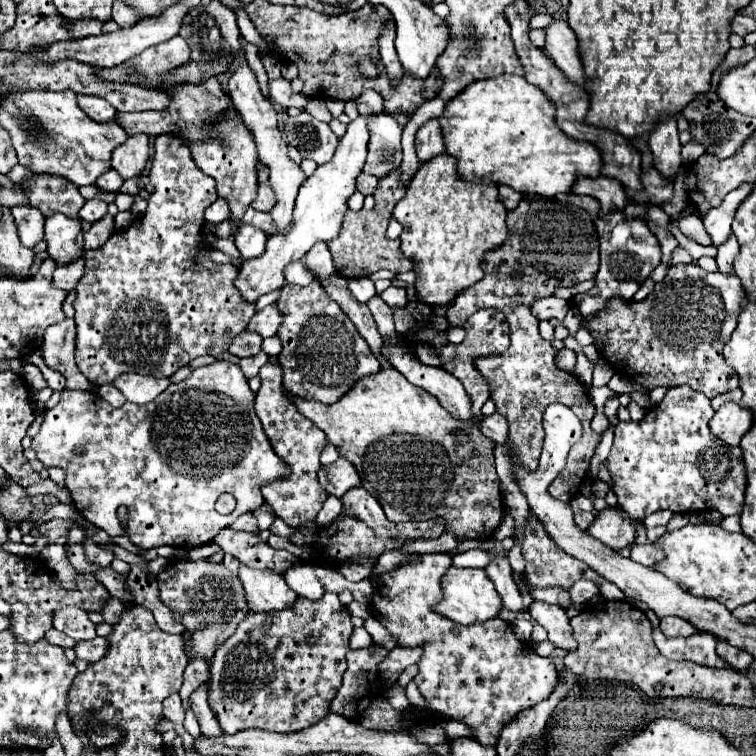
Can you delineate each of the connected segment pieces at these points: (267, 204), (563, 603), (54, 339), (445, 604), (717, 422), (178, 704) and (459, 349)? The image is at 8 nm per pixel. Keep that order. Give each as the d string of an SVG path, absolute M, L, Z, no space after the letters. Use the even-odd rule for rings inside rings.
M258 163L258 197L252 207L258 211L270 211L270 207L274 207L274 191L270 191L268 171L262 167L262 163Z
M514 573L514 579L516 579L518 587L528 591L536 601L546 601L546 603L552 603L552 605L560 605L564 609L570 609L570 607L580 609L580 605L570 605L568 591L564 591L564 589L532 589L526 583L522 583L522 575L518 575L518 573Z
M72 319L54 323L46 329L42 341L42 355L48 367L60 371L66 377L66 389L92 391L92 383L84 377L74 361L76 349L76 325Z
M450 567L446 575L442 577L442 601L434 607L440 615L452 619L454 623L460 625L472 625L472 623L482 623L488 619L494 619L502 607L500 595L494 589L494 583L490 583L488 575L484 569L458 569Z
M724 403L710 419L708 427L726 445L738 445L744 433L752 427L752 415L736 403Z
M174 693L174 695L170 695L164 703L164 717L166 719L170 719L172 723L174 723L174 729L178 731L178 733L184 733L184 729L182 729L182 721L184 721L184 709L182 709L182 701L180 701L180 695L178 693Z
M482 309L482 311L477 311L468 318L464 328L466 336L460 345L448 343L446 347L436 349L436 353L442 359L442 369L452 373L464 385L464 389L466 389L466 393L470 397L470 403L472 403L472 417L474 417L476 423L480 423L482 421L480 407L488 401L490 391L486 387L486 381L482 379L482 375L478 375L478 371L474 367L474 359L482 357L482 355L492 355L492 353L506 351L506 347L510 345L510 341L508 341L508 321L506 321L506 315L496 311L496 309Z

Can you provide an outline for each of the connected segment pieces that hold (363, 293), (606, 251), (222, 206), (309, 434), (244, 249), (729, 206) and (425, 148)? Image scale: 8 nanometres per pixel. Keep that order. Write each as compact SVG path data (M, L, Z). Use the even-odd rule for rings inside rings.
M364 277L364 279L350 279L350 281L348 281L348 287L350 287L350 293L352 293L358 301L368 301L368 299L372 299L372 297L376 295L374 283L372 283L368 277Z
M568 193L568 195L556 195L556 199L562 203L568 201L576 207L586 209L590 213L590 217L594 219L596 231L600 235L600 269L596 273L598 277L596 277L596 285L594 285L600 289L600 295L598 297L590 297L590 295L574 297L574 303L578 305L580 313L586 317L586 315L594 315L594 313L602 311L606 307L608 299L614 295L630 301L634 297L634 293L640 289L640 285L660 265L662 251L660 251L660 243L658 243L656 235L648 229L648 225L640 217L626 217L624 211L600 213L600 203L594 197Z
M216 199L206 211L204 211L204 219L212 225L218 225L222 221L228 219L228 207L226 207L226 201L224 199Z
M278 361L266 363L260 369L262 387L256 393L256 415L262 421L264 433L268 435L274 451L286 461L292 475L282 481L274 481L270 485L262 487L264 501L274 509L274 513L286 521L290 527L302 527L308 521L314 521L318 511L322 509L326 501L326 493L322 491L318 483L318 469L320 469L320 453L326 447L324 431L320 431L310 419L300 415L294 407L294 403L284 395L282 391L282 367Z
M242 225L234 235L234 243L244 259L254 259L254 257L262 255L262 251L266 247L266 239L268 239L268 235L252 225Z
M742 183L738 185L734 191L730 191L722 205L714 211L708 211L706 215L700 215L702 221L704 221L704 227L708 231L708 235L712 237L712 245L718 247L720 243L724 243L730 235L730 225L734 221L734 215L736 215L736 209L740 207L740 203L752 193L754 189L754 183Z
M432 119L424 127L420 127L420 131L416 135L416 153L418 153L420 163L444 153L444 141L442 141L442 131L440 131L438 119Z

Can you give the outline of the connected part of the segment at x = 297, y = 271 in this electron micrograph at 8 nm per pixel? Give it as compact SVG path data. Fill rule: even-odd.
M294 261L286 265L284 277L286 277L286 283L292 283L292 285L308 285L314 281L314 275L304 267L302 261Z

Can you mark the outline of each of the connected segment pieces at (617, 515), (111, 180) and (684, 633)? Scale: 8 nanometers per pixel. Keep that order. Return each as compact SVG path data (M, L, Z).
M606 507L594 517L588 533L594 535L598 541L606 543L608 547L620 549L636 541L636 523L638 519L628 517L622 509Z
M110 169L110 171L106 171L104 175L100 175L100 177L98 177L96 187L98 187L98 189L102 189L102 191L110 191L110 193L114 193L114 191L118 191L118 189L122 187L122 183L124 183L124 181L122 181L122 177L118 177L114 169Z
M678 617L662 619L660 629L666 637L690 637L696 633L696 629L690 623L686 623L684 619L678 619Z

